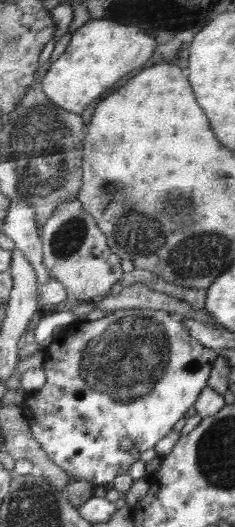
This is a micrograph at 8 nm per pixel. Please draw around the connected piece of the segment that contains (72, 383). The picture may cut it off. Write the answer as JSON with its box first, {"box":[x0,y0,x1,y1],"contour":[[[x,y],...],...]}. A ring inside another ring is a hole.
{"box":[22,308,216,491],"contour":[[[124,308],[114,310],[106,314],[99,314],[85,321],[75,321],[79,324],[74,332],[70,333],[70,327],[66,327],[62,337],[56,337],[51,345],[44,350],[45,384],[38,390],[29,393],[26,400],[22,403],[24,416],[29,420],[34,439],[41,445],[46,455],[58,466],[61,467],[74,480],[86,480],[93,483],[99,491],[111,485],[114,478],[120,474],[128,473],[130,465],[140,459],[140,453],[146,449],[154,448],[154,445],[168,435],[168,431],[184,417],[184,413],[194,405],[200,392],[208,385],[208,375],[211,375],[210,369],[213,369],[212,363],[216,363],[216,350],[206,347],[193,339],[192,333],[186,327],[186,324],[176,316],[171,315],[164,310],[153,310],[150,308]],[[129,437],[134,441],[134,446],[129,451],[120,450],[118,445],[122,439]]]}

